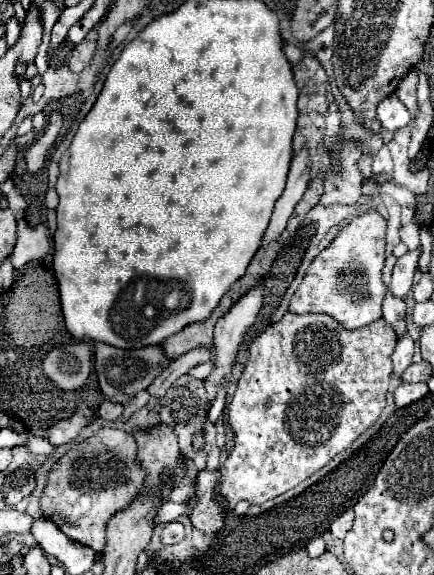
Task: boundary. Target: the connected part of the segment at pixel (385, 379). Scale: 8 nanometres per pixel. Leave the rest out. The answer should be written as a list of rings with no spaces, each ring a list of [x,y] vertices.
[[[285,313],[281,321],[269,325],[249,345],[249,359],[237,381],[237,391],[227,407],[229,425],[235,431],[235,447],[221,471],[203,470],[196,479],[195,505],[167,501],[159,513],[157,523],[176,520],[187,515],[203,533],[217,533],[223,527],[225,511],[218,500],[218,490],[231,507],[239,501],[261,505],[325,467],[335,455],[345,451],[363,431],[367,431],[385,407],[385,397],[391,377],[391,355],[397,345],[397,335],[385,319],[355,331],[347,331],[329,315],[295,315]]]

